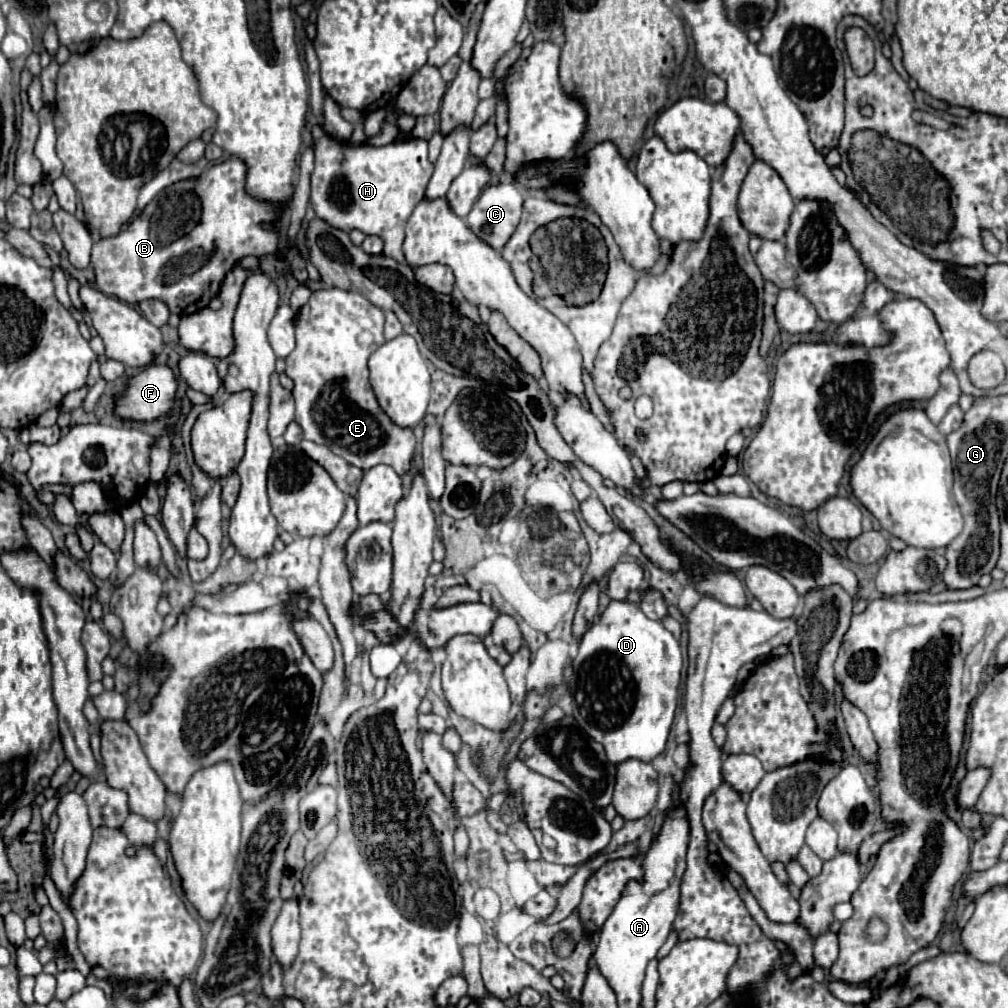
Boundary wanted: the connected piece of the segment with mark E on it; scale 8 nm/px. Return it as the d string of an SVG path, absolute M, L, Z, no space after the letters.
M325 287L311 293L307 305L297 315L297 347L285 359L285 373L295 381L295 421L303 427L305 439L327 445L335 455L343 457L347 463L359 469L371 469L375 465L391 465L399 475L411 469L411 459L415 451L415 435L411 427L395 425L379 407L375 393L369 383L367 359L369 355L385 343L383 337L385 315L373 303L369 303L361 293L343 291L337 287Z

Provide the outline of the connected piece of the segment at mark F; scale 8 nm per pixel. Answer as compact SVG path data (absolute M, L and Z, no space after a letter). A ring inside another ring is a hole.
M151 365L129 381L123 397L117 399L115 415L131 421L153 421L167 415L177 391L175 375L169 367Z

